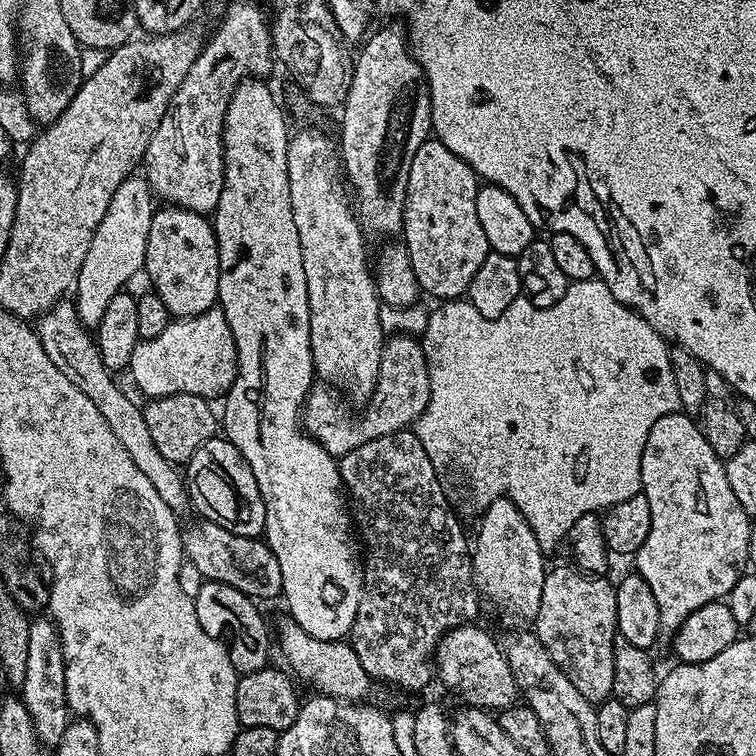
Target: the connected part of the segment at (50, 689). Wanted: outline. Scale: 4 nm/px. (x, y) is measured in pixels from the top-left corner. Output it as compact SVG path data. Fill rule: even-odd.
M33 619L28 625L28 645L26 646L26 678L22 685L22 699L34 726L38 742L45 748L55 749L70 721L68 703L64 698L64 665L58 651L58 641L54 635L51 619Z

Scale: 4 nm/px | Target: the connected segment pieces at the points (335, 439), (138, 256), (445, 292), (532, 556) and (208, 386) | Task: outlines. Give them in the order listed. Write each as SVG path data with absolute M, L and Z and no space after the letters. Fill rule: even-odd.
M392 335L385 341L379 362L378 378L371 398L363 405L362 414L353 414L349 403L324 381L313 383L301 413L303 431L337 458L374 438L405 431L415 423L429 401L428 364L423 345L408 336Z
M143 175L127 176L114 190L114 198L110 198L110 206L106 206L106 214L102 214L102 222L98 222L98 230L94 230L94 238L90 242L90 250L86 250L86 258L82 258L82 266L76 271L74 281L74 303L76 313L85 329L94 330L102 320L110 298L114 294L125 291L128 283L143 269L146 258L146 234L150 234L150 222L154 211L154 193Z
M435 138L425 140L410 162L410 178L406 182L404 227L402 241L410 266L418 278L421 289L432 296L441 296L447 302L467 293L478 266L486 262L490 251L486 233L478 223L476 189L478 177L469 164L458 154L446 150Z
M501 498L490 502L483 512L471 551L472 582L483 597L518 616L535 619L548 573L547 567L544 568L545 551L530 522L526 522L522 510L518 510L514 502Z
M196 316L173 319L158 338L141 340L130 358L127 371L144 398L170 394L223 397L236 377L236 347L230 326L196 326Z

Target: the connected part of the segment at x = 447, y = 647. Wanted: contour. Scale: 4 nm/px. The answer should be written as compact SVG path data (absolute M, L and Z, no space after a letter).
M479 623L463 624L454 630L450 630L440 640L434 657L434 676L441 680L452 692L461 696L465 705L485 710L503 710L513 707L521 695L520 687L516 685L514 674L510 670L510 662L504 655L504 649L484 628L479 628Z

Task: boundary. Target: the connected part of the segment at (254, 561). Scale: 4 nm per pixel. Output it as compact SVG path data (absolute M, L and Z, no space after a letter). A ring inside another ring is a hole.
M203 518L195 519L188 525L183 525L180 545L183 548L184 560L196 566L204 580L234 586L234 590L242 590L242 594L257 602L272 600L281 595L283 584L278 561L263 539L230 534L230 530L222 530L222 526L214 522Z

